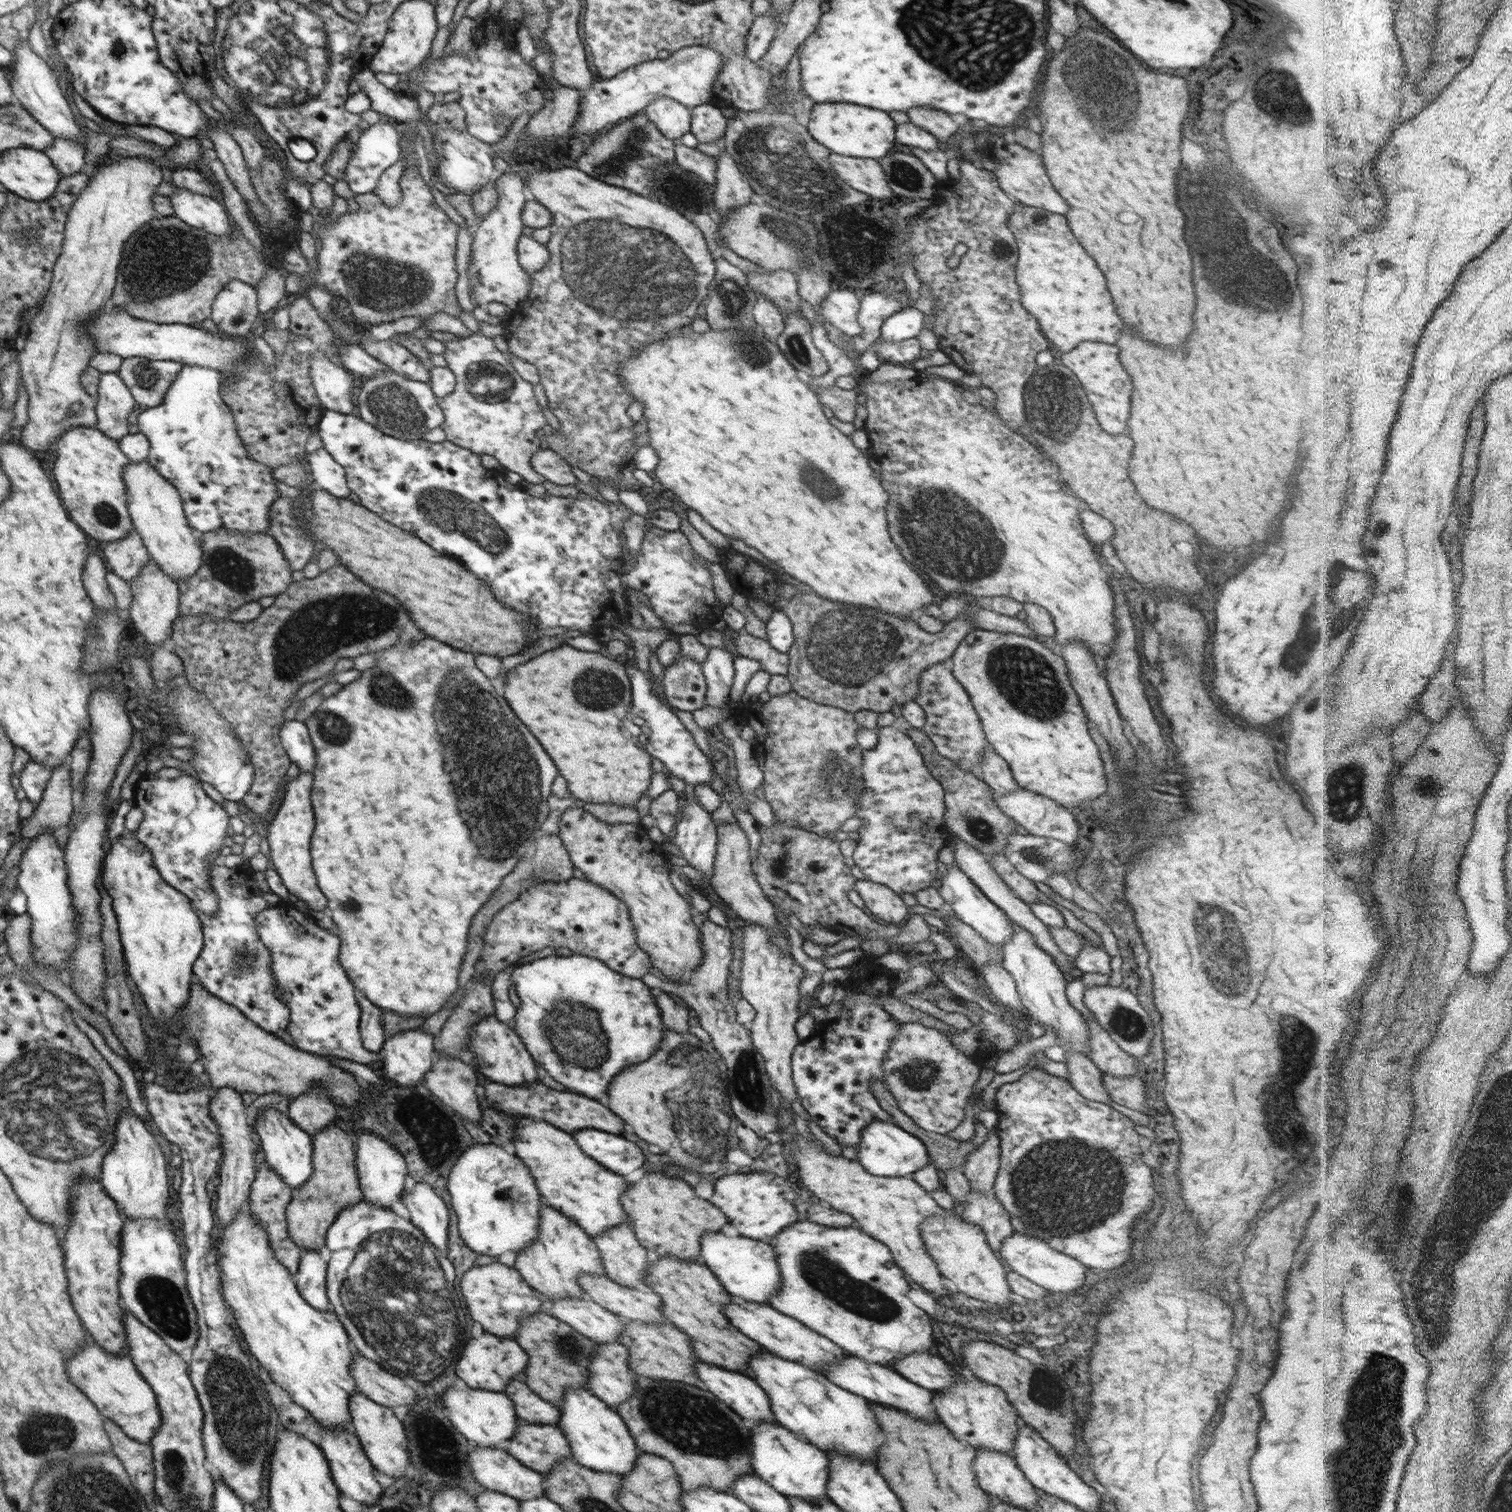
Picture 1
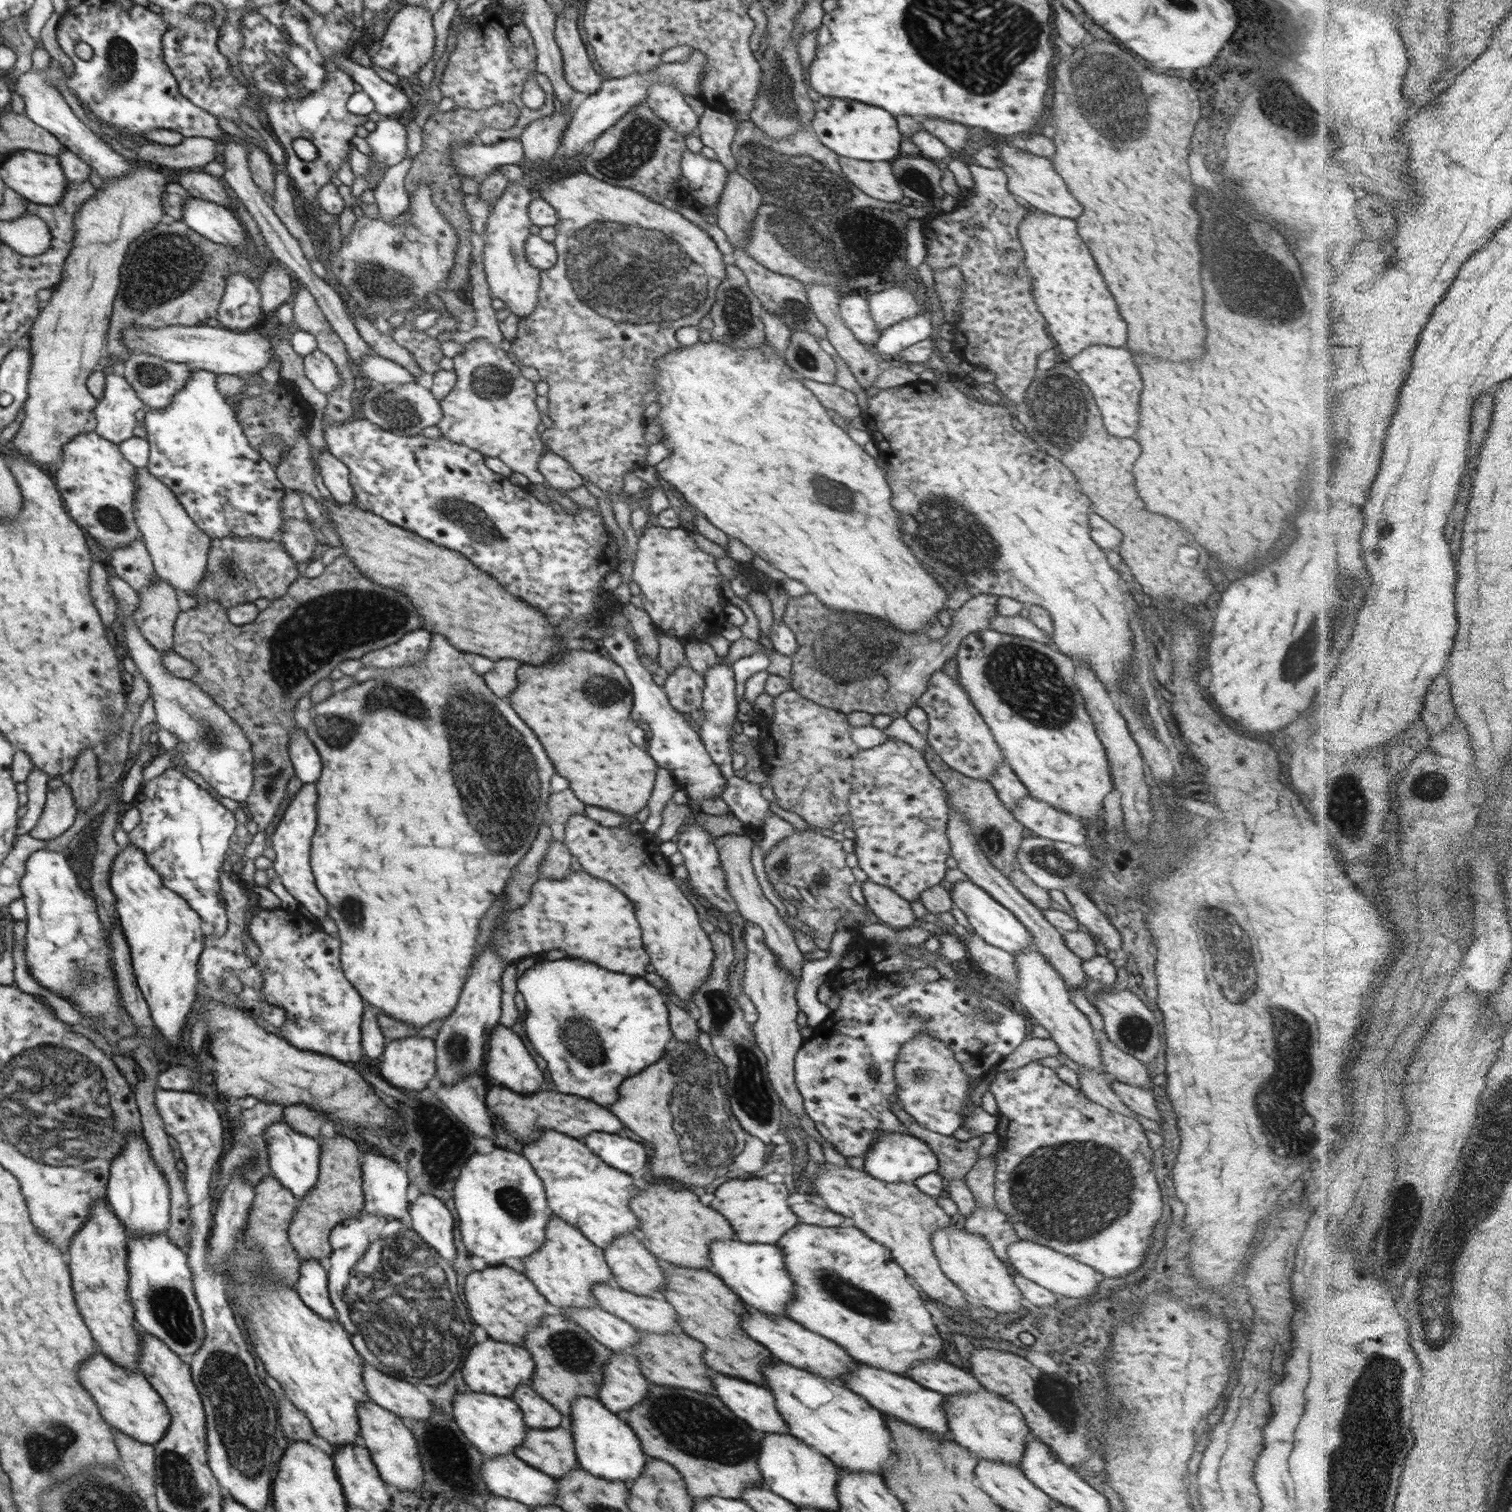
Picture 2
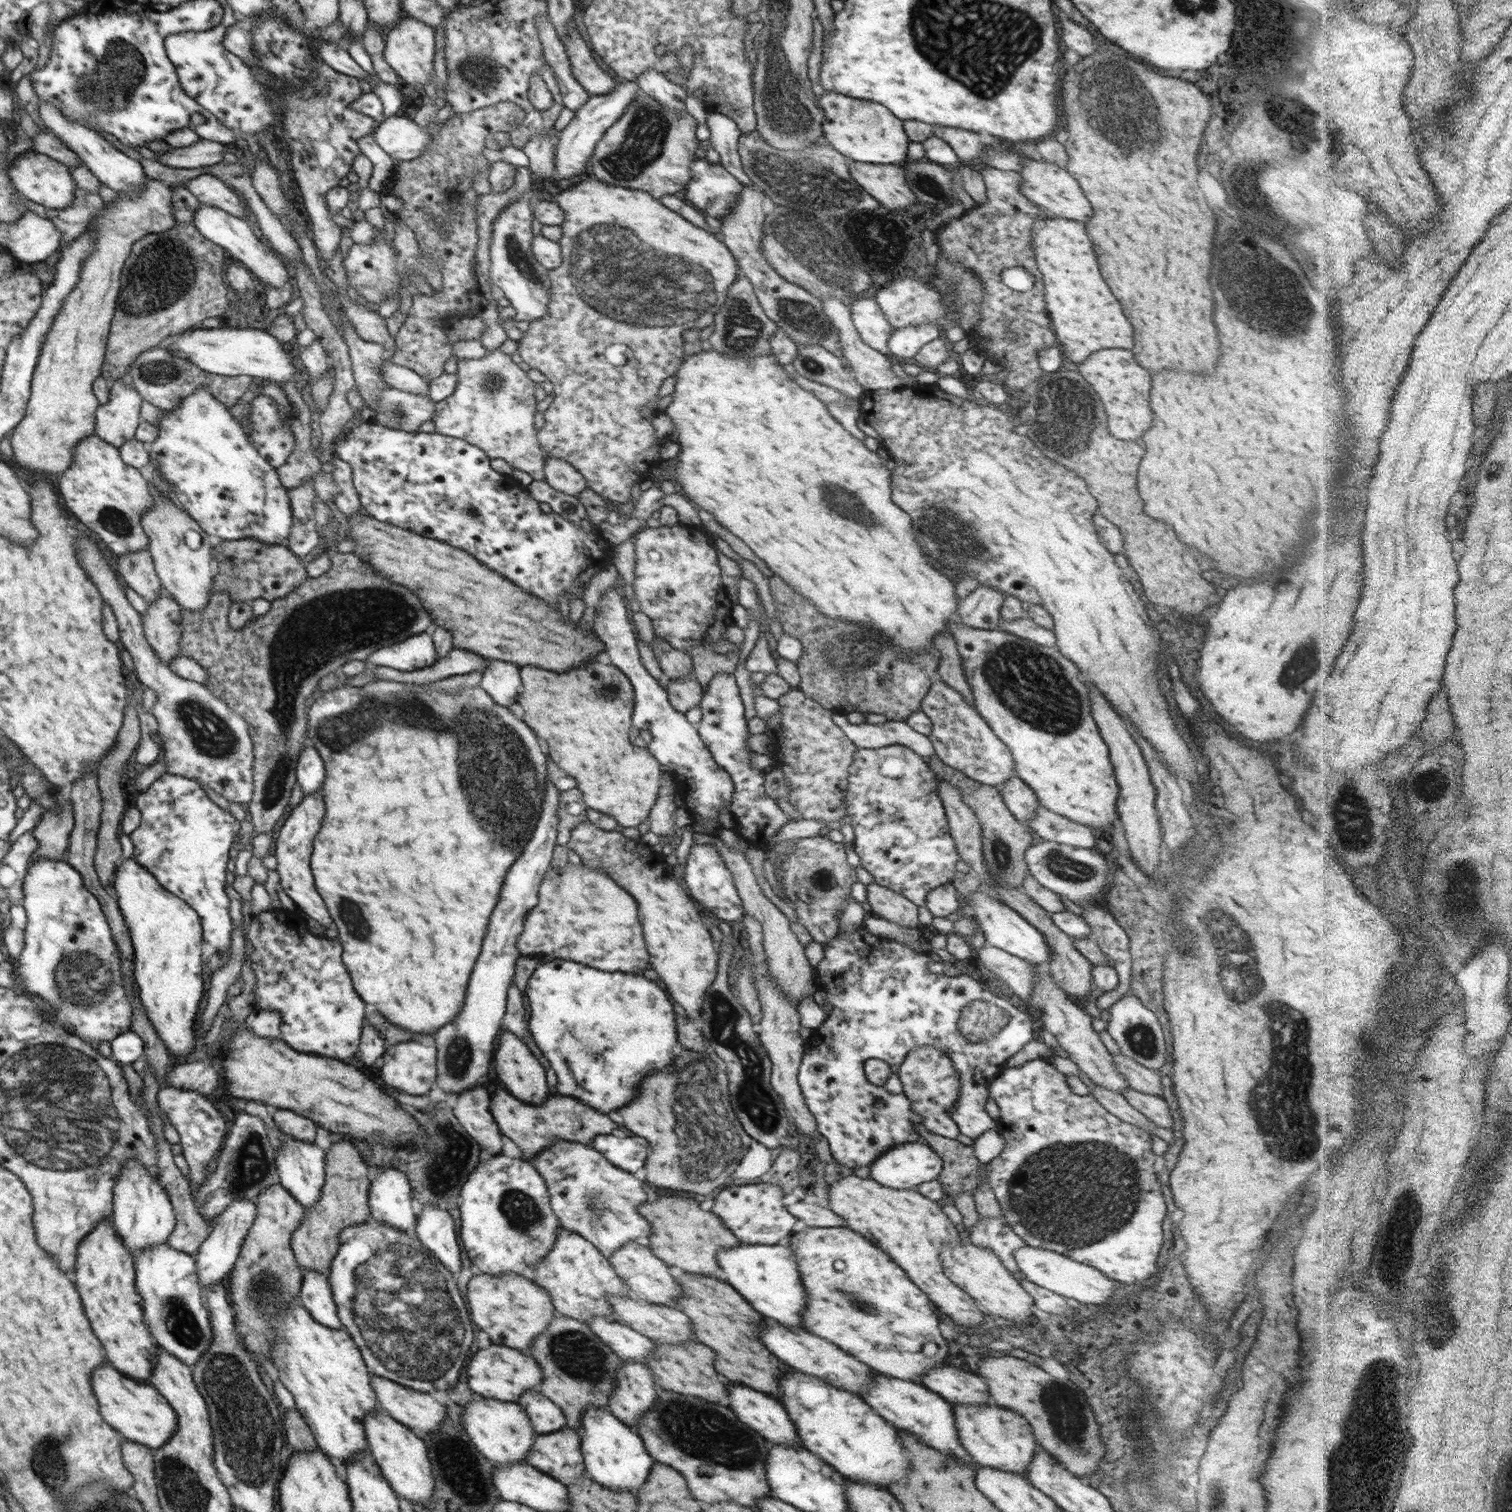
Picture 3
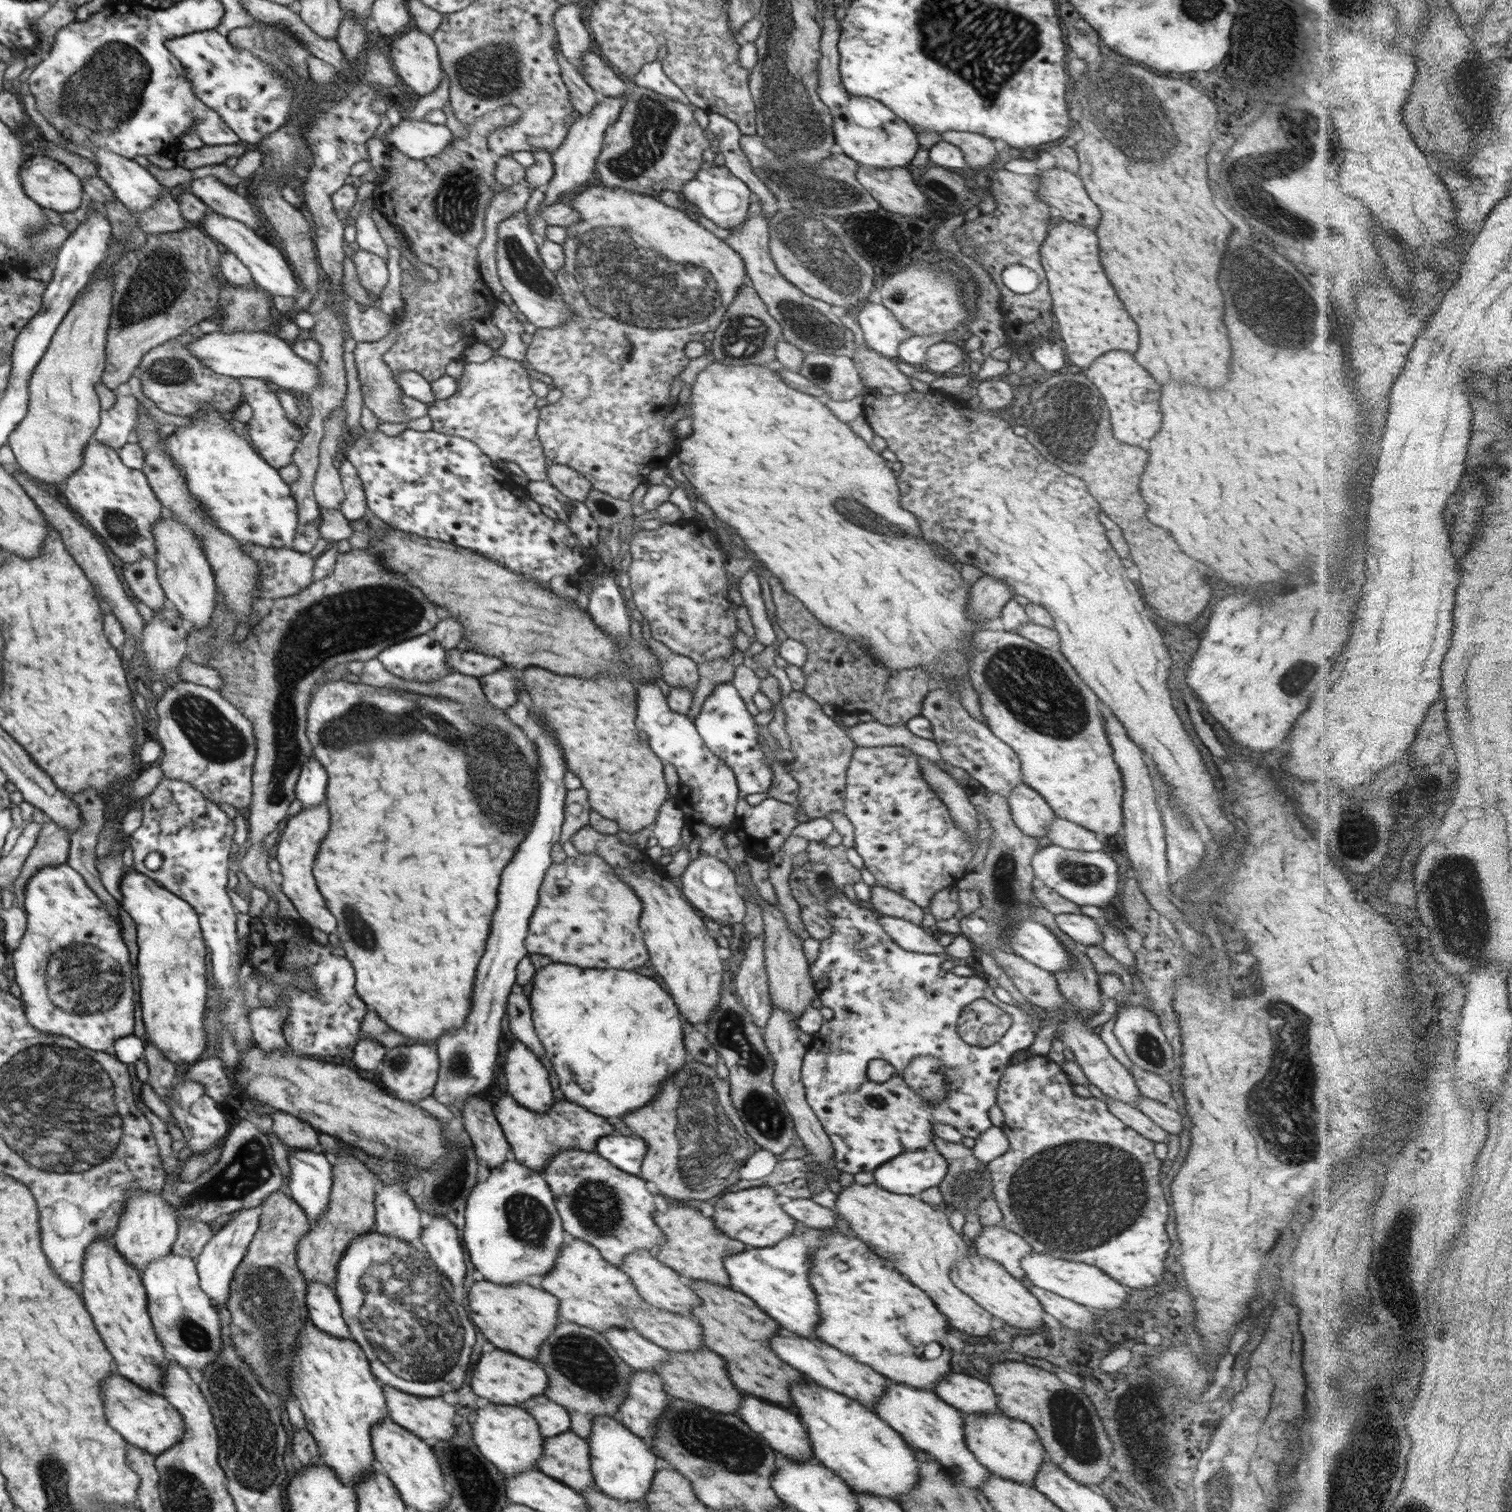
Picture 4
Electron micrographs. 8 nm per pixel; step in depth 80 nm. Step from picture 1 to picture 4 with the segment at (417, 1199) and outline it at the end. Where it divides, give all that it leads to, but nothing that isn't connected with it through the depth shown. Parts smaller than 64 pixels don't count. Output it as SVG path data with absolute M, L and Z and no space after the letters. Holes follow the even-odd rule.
M436 1215L436 1218L432 1218L432 1222L428 1224L428 1227L423 1228L421 1241L424 1250L436 1263L436 1268L452 1282L452 1286L461 1290L467 1275L466 1256L464 1256L464 1248L460 1245L458 1230L456 1230L454 1224L448 1219Z

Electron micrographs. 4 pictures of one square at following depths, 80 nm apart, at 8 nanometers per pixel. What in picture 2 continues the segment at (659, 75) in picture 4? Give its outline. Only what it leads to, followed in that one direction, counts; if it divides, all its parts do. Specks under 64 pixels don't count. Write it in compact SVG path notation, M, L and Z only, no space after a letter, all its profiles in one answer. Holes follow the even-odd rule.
M655 82L649 86L647 105L657 112L676 132L690 135L699 118L684 101L684 96L671 84Z

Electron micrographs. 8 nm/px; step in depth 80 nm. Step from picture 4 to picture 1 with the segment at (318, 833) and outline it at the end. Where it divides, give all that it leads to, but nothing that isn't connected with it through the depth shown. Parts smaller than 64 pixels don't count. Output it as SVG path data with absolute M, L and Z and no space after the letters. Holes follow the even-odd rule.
M300 773L286 783L286 794L282 804L277 808L267 829L267 839L270 846L270 858L275 872L281 876L284 886L290 893L298 896L315 911L326 911L328 900L322 896L317 885L317 878L311 864L310 838L314 830L314 812L312 812L312 781L313 773Z

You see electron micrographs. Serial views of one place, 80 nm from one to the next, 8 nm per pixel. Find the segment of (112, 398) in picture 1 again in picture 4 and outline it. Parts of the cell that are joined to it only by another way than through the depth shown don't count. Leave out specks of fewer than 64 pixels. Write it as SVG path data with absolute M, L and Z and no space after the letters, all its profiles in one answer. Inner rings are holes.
M118 396L108 409L100 411L100 424L93 434L93 440L118 450L133 440L135 428L139 425L139 400L134 396Z

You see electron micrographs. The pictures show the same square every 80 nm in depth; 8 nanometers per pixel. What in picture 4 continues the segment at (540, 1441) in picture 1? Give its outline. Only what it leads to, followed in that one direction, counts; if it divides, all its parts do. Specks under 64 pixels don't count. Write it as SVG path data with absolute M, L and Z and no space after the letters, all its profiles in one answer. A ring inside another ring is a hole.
M568 1430L561 1435L545 1437L543 1453L538 1459L537 1468L544 1474L562 1482L574 1491L584 1491L596 1487L590 1468L590 1447L586 1439L579 1437L574 1431Z

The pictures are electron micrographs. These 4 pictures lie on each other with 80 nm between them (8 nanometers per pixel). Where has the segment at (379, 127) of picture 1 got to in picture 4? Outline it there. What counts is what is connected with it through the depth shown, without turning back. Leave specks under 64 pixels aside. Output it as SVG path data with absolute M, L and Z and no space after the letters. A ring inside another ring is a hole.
M404 117L381 138L390 150L399 150L405 159L422 159L426 156L436 156L454 137L445 124L415 121Z

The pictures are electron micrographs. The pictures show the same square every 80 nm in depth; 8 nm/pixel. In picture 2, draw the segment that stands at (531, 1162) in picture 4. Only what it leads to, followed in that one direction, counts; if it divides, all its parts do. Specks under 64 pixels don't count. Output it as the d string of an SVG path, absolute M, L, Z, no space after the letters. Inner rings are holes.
M498 1085L487 1090L485 1096L487 1109L494 1114L497 1122L506 1128L512 1136L518 1138L523 1144L536 1140L542 1131L552 1130L582 1140L591 1132L618 1132L622 1130L622 1122L610 1114L606 1108L598 1106L596 1102L582 1100L578 1096L560 1094L558 1091L540 1089L530 1096L518 1094L503 1085Z

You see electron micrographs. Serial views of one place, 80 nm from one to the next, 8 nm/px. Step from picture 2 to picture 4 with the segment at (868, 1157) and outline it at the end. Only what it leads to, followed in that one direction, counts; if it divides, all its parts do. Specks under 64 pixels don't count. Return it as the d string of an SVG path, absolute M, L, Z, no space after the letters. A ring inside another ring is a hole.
M935 1148L906 1151L873 1170L875 1183L883 1189L896 1194L914 1196L927 1188L938 1187L946 1173L946 1159Z

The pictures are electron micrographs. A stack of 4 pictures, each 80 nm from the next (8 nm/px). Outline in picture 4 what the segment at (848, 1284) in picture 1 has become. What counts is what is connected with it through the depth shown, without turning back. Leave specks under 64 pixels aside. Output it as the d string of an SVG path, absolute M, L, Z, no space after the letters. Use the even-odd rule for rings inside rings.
M834 1227L832 1234L826 1238L826 1244L817 1248L810 1256L812 1270L810 1270L810 1285L817 1296L819 1321L815 1332L817 1338L829 1346L850 1355L858 1362L871 1366L876 1372L885 1376L889 1381L905 1384L911 1387L922 1386L922 1389L934 1391L933 1386L938 1379L950 1374L950 1346L946 1342L947 1316L942 1314L934 1301L914 1284L910 1284L905 1277L889 1264L887 1259L877 1255L866 1243L858 1238L851 1238L840 1234ZM930 1342L938 1342L942 1346L942 1356L936 1360L922 1358L924 1346Z

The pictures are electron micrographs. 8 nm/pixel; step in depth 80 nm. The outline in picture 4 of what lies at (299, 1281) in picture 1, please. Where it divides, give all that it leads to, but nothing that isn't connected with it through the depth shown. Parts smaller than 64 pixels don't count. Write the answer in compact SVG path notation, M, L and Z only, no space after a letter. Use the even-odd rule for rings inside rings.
M309 1282L305 1296L309 1320L319 1329L338 1340L352 1340L349 1328L341 1315L337 1294L326 1284Z

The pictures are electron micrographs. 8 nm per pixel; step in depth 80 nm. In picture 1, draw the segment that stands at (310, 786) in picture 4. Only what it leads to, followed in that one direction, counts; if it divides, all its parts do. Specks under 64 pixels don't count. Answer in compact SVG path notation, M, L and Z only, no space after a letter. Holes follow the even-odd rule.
M286 721L280 728L280 742L289 760L298 766L301 773L314 772L316 752L309 732L300 721Z

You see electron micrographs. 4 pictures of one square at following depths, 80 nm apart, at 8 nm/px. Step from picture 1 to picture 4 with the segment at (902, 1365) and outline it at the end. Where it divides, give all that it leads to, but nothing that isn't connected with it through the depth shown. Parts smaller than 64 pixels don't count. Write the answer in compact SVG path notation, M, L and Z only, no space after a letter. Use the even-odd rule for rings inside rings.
M952 1372L933 1386L935 1393L944 1401L964 1413L987 1414L1000 1412L996 1393L990 1383L971 1375Z

